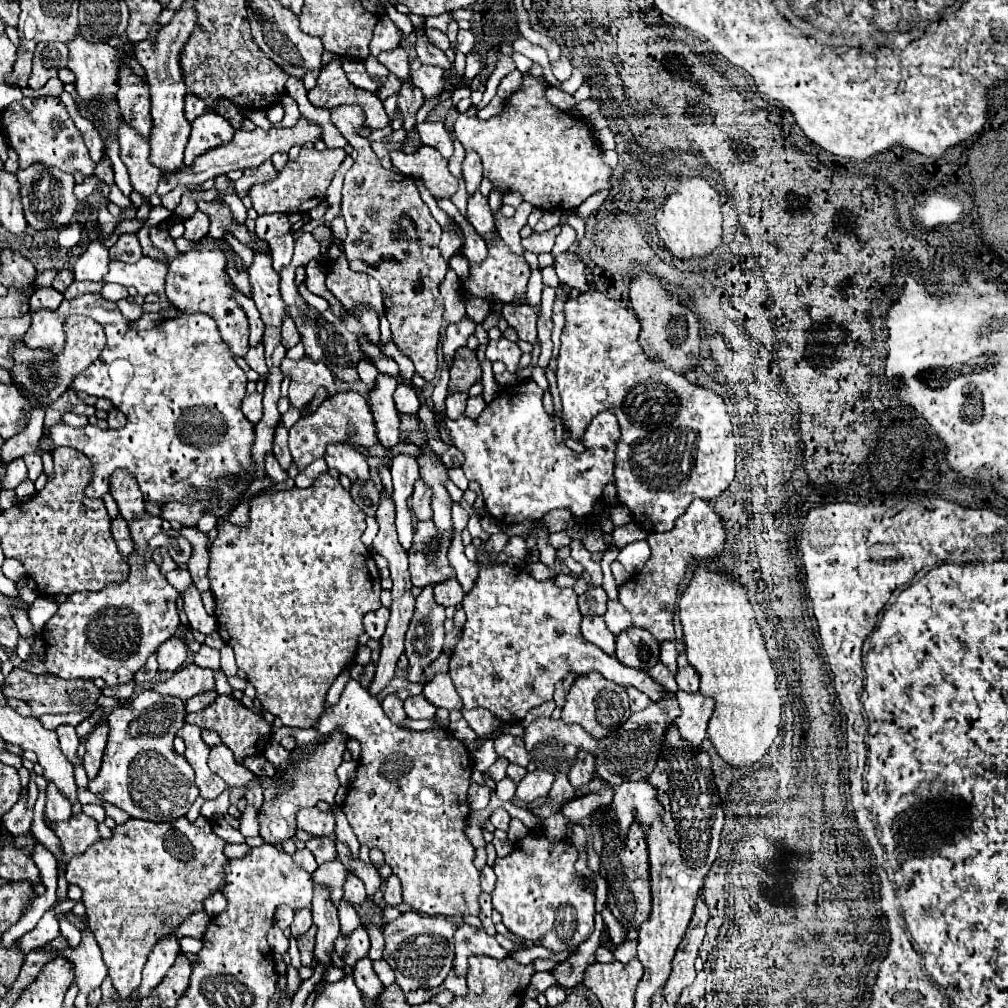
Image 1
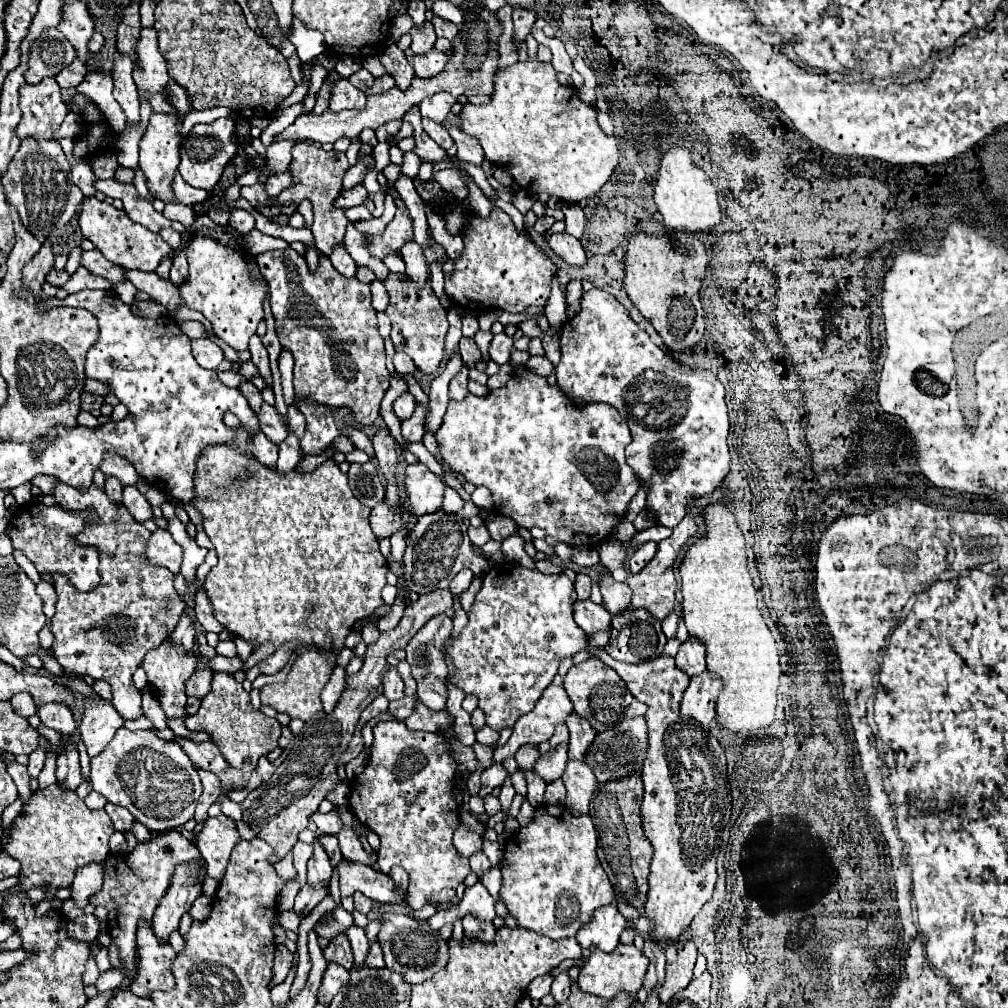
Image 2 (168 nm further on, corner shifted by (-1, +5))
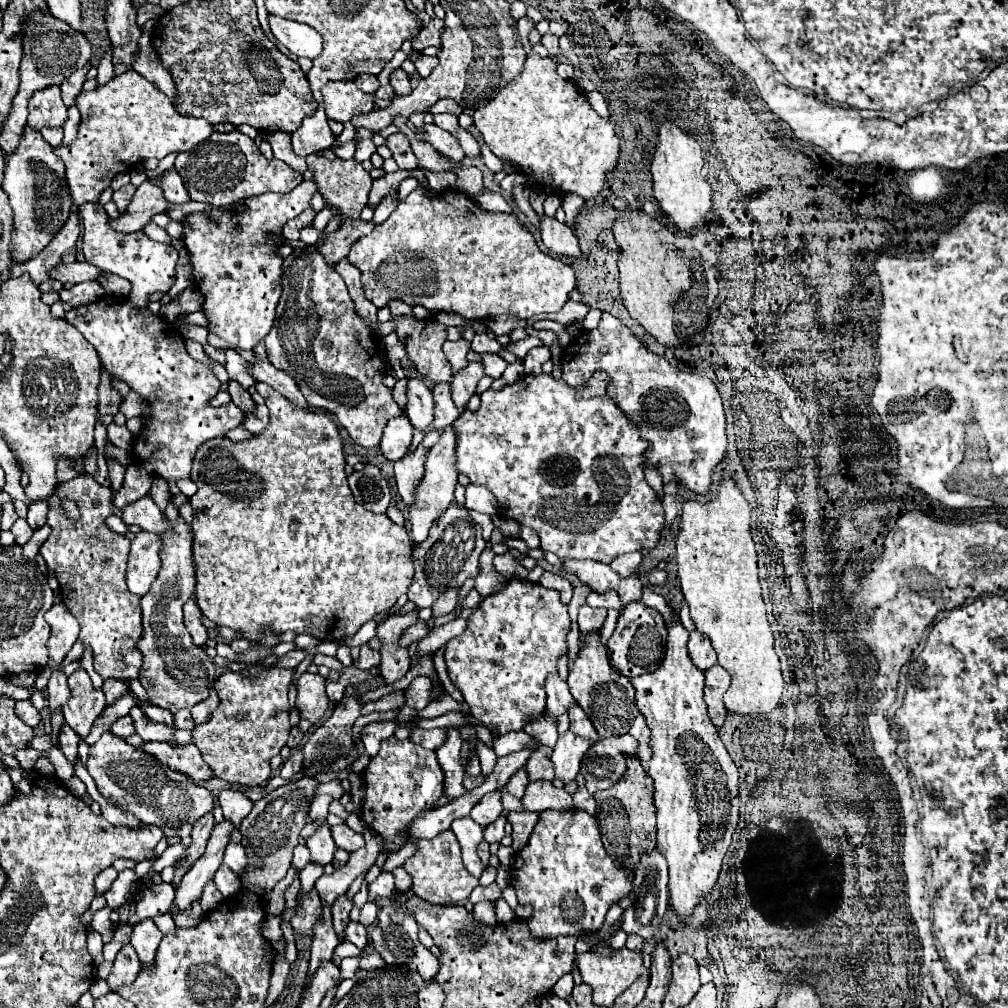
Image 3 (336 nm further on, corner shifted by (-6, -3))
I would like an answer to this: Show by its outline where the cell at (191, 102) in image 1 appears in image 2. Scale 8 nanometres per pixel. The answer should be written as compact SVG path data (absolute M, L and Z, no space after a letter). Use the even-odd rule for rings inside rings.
M169 80L167 88L165 88L165 96L175 108L179 108L179 112L191 112L191 104L187 100L187 92L185 92L183 86L179 86L173 80Z

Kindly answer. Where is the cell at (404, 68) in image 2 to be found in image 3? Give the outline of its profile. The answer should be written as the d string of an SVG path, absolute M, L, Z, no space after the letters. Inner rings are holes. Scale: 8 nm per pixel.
M396 68L396 70L390 74L390 86L394 88L396 94L410 94L410 92L412 92L410 76L408 76L402 68Z

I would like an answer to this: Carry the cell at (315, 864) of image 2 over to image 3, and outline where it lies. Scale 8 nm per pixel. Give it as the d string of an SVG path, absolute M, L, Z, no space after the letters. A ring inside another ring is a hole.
M324 824L322 828L318 828L318 832L314 836L310 836L306 840L306 846L310 848L312 852L312 862L314 864L320 864L320 866L326 866L334 860L334 852L336 852L336 844L332 840L332 834L330 834L330 826Z

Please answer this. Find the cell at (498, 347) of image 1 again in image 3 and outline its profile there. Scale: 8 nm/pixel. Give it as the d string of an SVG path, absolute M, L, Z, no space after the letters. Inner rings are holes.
M482 354L482 364L484 364L484 374L492 378L500 378L508 366L508 362L498 354Z

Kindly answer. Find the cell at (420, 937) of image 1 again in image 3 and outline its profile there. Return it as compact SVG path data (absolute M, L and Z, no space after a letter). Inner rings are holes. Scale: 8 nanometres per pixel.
M386 906L378 910L378 922L376 926L382 932L370 932L370 940L378 954L388 962L388 964L404 964L410 970L416 970L424 980L432 980L438 970L440 970L440 960L434 956L420 940L418 940L418 924L414 922L412 914L400 910L398 906Z

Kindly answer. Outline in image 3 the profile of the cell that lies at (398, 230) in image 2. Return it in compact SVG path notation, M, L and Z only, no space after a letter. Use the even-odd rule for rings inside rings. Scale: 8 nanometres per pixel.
M418 186L406 200L400 200L386 222L378 224L368 236L358 238L350 248L348 260L362 272L364 294L378 308L386 306L390 298L398 298L410 306L422 304L428 310L456 312L466 320L494 318L500 314L528 320L542 312L558 312L576 288L572 268L544 254L514 214L486 212L456 190L426 194L424 186Z

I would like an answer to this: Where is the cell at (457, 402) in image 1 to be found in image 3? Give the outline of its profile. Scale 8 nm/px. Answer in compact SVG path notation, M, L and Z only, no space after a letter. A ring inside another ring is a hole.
M470 362L468 368L454 374L454 378L452 378L452 400L454 400L456 408L460 408L460 410L466 408L470 396L476 390L476 384L482 376L484 376L484 366L480 362Z

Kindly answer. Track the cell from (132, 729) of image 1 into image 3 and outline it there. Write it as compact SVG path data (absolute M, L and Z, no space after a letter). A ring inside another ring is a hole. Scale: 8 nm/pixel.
M104 732L90 748L88 772L108 804L132 812L144 824L158 826L166 836L190 836L192 822L214 808L210 792L194 784L190 776L160 764L156 756L148 756L148 752L130 746L124 738L112 732Z

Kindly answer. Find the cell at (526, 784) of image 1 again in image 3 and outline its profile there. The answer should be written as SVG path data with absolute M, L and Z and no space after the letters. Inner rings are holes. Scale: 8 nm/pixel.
M570 730L564 736L560 736L550 758L556 770L556 778L562 780L564 784L570 784L580 772L580 762L588 748L590 742L586 738L574 736Z

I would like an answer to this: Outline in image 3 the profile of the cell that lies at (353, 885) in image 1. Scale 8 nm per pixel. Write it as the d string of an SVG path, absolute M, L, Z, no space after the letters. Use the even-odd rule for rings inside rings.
M366 902L360 910L360 924L364 926L372 926L376 922L376 914L378 914L378 908L374 902Z

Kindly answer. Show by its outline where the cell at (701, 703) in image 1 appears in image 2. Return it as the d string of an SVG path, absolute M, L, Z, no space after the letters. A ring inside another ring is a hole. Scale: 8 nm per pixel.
M709 670L693 676L687 694L681 700L683 716L691 716L699 724L703 724L703 728L709 728L711 722L715 720L715 702L719 692L721 692L721 680Z

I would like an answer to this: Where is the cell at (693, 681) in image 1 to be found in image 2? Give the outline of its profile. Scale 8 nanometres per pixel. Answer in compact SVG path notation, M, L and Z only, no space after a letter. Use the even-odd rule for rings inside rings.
M689 636L689 640L681 644L681 648L679 648L677 656L675 656L677 668L681 668L683 672L687 672L691 676L695 676L699 672L705 672L707 670L705 656L707 656L705 644L699 638Z

